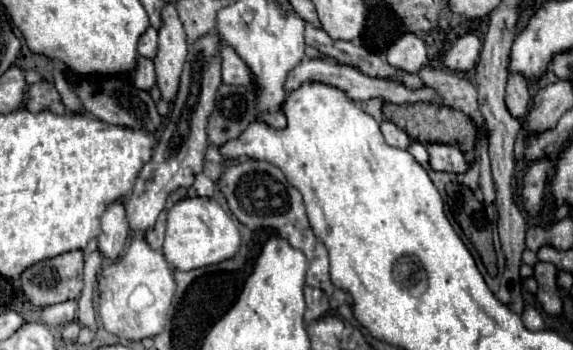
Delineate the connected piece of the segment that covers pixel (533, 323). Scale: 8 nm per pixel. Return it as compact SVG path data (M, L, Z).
M526 306L522 312L522 322L528 330L542 330L544 328L544 320L540 316L540 312L532 306Z

